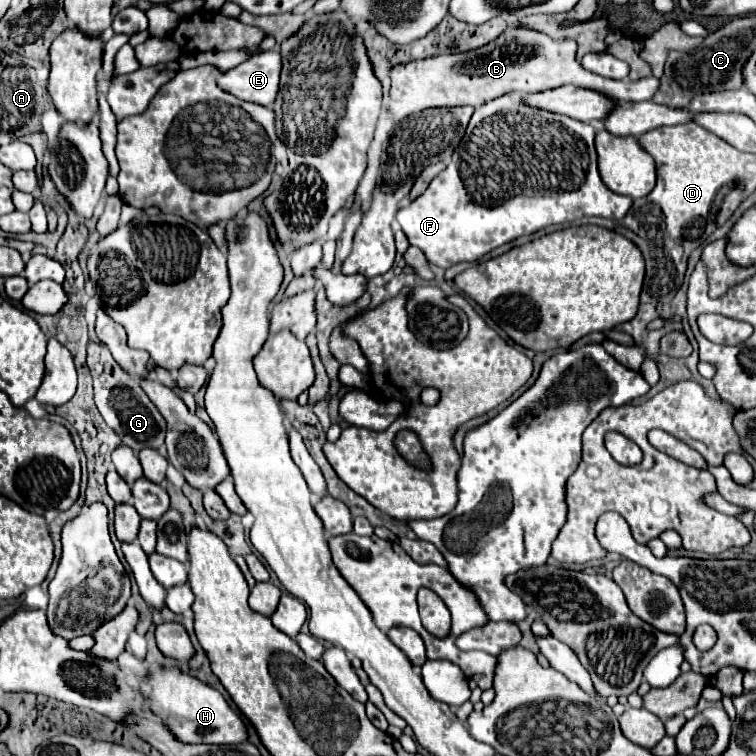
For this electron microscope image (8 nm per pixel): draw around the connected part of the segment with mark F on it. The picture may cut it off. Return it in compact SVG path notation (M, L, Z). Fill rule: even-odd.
M503 95L499 99L493 99L493 101L487 101L483 103L481 107L475 109L471 121L469 121L469 127L467 127L467 133L465 137L461 139L459 147L453 151L453 157L451 157L451 163L445 167L445 171L441 171L431 183L429 187L425 189L423 195L419 195L409 207L403 207L399 209L397 213L397 221L403 229L403 233L407 235L409 243L419 247L425 255L427 255L427 261L437 265L437 267L451 267L459 261L477 261L481 255L493 251L495 247L503 245L503 243L509 243L521 235L529 235L529 233L535 233L547 225L555 225L555 223L565 223L565 221L573 221L573 219L581 219L581 217L605 217L605 219L621 219L627 215L627 211L631 209L631 199L629 197L623 197L623 195L617 195L613 191L609 191L599 173L597 173L597 153L595 153L595 147L593 147L593 137L595 137L595 129L587 123L579 123L575 119L567 119L565 115L551 115L549 111L531 111L531 107L523 107L523 103L519 103L519 97L511 97L511 95Z

